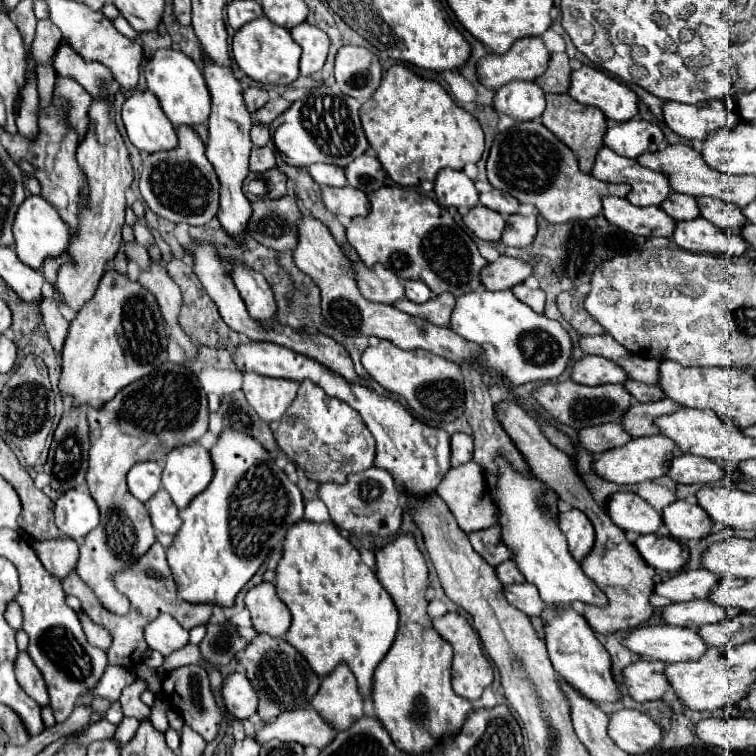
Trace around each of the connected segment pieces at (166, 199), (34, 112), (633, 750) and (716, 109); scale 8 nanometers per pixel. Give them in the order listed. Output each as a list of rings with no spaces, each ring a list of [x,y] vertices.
[[[178,128],[178,148],[154,152],[144,160],[140,174],[140,194],[150,210],[174,224],[186,222],[202,226],[216,216],[218,210],[218,178],[204,154],[204,144],[192,128]]]
[[[28,76],[26,86],[20,92],[20,108],[16,116],[18,134],[26,140],[38,138],[38,92],[36,92],[36,78]]]
[[[628,708],[610,714],[608,734],[628,754],[646,754],[662,744],[662,728],[648,714]]]
[[[708,100],[706,104],[664,104],[664,122],[678,136],[688,140],[706,140],[712,132],[738,123],[736,111],[728,110],[724,100]]]

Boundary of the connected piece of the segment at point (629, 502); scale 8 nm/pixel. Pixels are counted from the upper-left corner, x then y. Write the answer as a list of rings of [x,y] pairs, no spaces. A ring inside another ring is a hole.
[[[634,492],[612,494],[606,512],[612,518],[612,522],[626,532],[656,534],[664,524],[662,514],[656,512],[644,498],[640,498]]]

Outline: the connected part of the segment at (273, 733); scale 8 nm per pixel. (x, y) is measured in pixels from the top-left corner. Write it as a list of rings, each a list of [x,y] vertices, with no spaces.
[[[300,708],[282,712],[274,722],[264,724],[254,736],[258,744],[266,744],[272,738],[282,742],[298,742],[302,746],[324,748],[336,732],[314,712],[312,708]]]

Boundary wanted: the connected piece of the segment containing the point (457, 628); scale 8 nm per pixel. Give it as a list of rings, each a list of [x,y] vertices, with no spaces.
[[[448,612],[440,618],[434,618],[434,628],[440,632],[442,638],[446,638],[454,648],[454,662],[452,662],[452,688],[456,694],[468,698],[470,702],[478,700],[486,686],[494,680],[494,668],[490,666],[490,660],[484,656],[478,632],[468,624],[468,620],[458,612]]]

